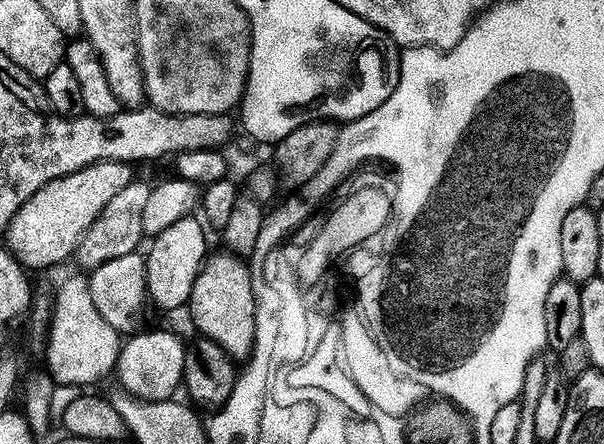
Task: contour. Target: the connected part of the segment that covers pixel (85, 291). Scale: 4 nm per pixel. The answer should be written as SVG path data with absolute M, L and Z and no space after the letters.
M86 277L67 279L55 292L53 316L43 358L52 378L63 386L87 386L114 369L119 356L121 336L110 328L91 298Z

